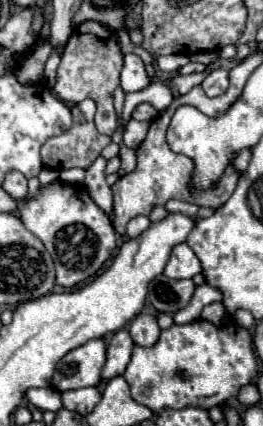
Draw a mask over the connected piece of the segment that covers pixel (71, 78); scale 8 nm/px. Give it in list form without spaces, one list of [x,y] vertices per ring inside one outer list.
[[[83,22],[75,26],[57,68],[55,94],[67,104],[79,104],[85,98],[97,104],[97,130],[111,136],[117,128],[117,112],[113,106],[113,92],[119,86],[119,72],[123,68],[123,52],[117,34],[99,22]]]

